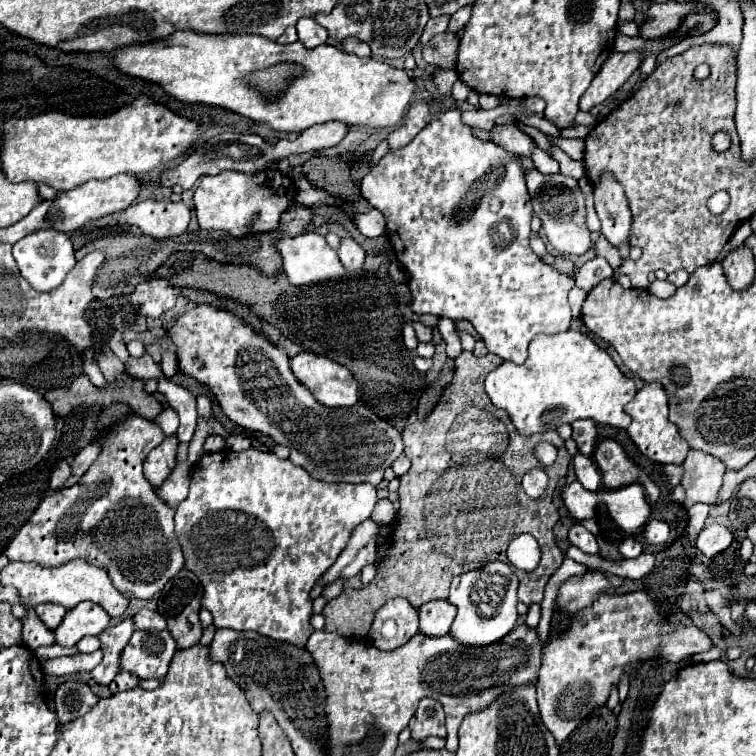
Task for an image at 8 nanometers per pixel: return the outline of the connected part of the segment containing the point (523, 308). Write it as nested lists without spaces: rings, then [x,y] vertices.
[[[432,100],[430,122],[408,146],[388,152],[364,176],[360,194],[386,218],[390,244],[410,276],[410,308],[416,314],[470,320],[492,354],[524,364],[534,336],[570,328],[568,292],[574,288],[574,280],[544,264],[528,244],[532,206],[520,160],[490,140],[476,140],[460,114],[458,108],[440,110],[440,104]]]

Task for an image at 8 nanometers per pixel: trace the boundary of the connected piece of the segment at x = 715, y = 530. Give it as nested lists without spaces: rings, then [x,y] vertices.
[[[708,524],[708,526],[702,528],[700,534],[696,536],[696,548],[698,548],[706,558],[714,558],[714,556],[720,554],[722,550],[726,550],[732,540],[734,540],[734,534],[732,534],[732,530],[730,530],[728,526]]]

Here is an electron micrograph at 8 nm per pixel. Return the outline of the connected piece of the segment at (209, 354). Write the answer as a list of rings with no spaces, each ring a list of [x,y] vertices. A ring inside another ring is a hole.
[[[196,306],[190,312],[182,314],[178,322],[170,328],[168,336],[178,346],[178,364],[180,370],[198,382],[206,384],[224,414],[240,428],[254,430],[258,434],[270,436],[276,444],[290,448],[290,462],[308,470],[310,476],[324,482],[370,482],[376,486],[384,470],[402,454],[402,432],[396,430],[386,420],[380,420],[372,410],[362,404],[352,408],[330,408],[318,404],[318,400],[296,380],[290,370],[290,360],[284,350],[278,350],[272,342],[258,336],[242,318],[232,316],[226,310],[212,306]]]

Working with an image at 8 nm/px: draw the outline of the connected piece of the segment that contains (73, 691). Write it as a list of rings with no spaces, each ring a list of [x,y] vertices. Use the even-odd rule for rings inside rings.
[[[82,682],[60,684],[60,688],[54,694],[56,716],[62,724],[68,724],[68,722],[76,720],[78,716],[84,716],[96,702],[98,702],[98,698]]]

